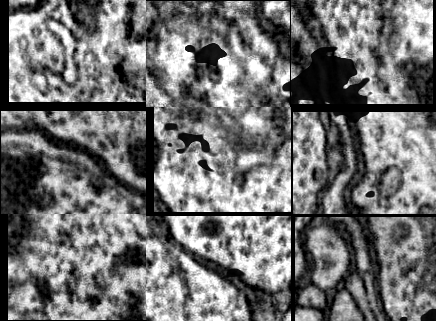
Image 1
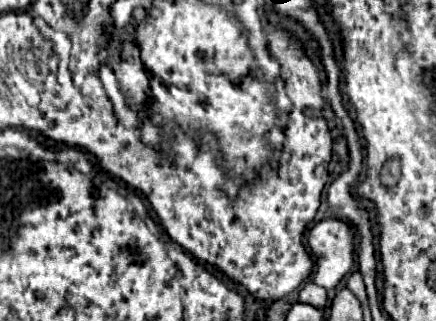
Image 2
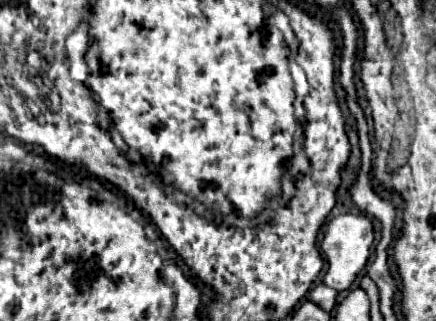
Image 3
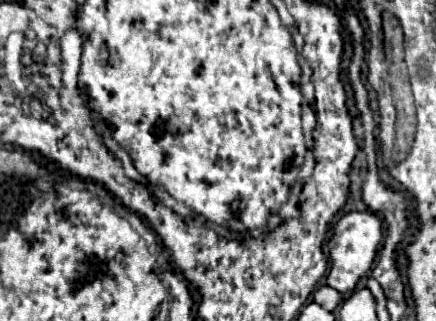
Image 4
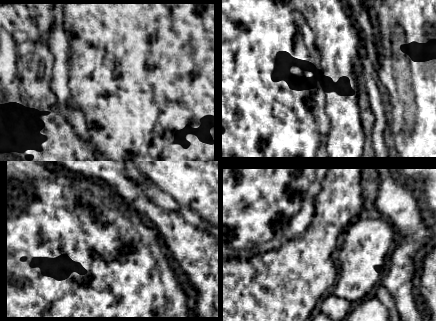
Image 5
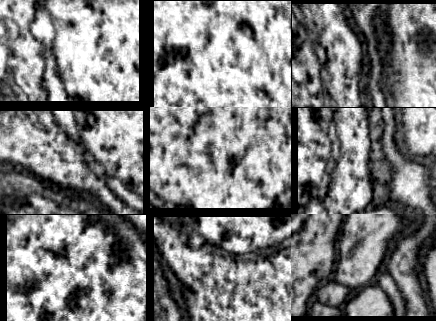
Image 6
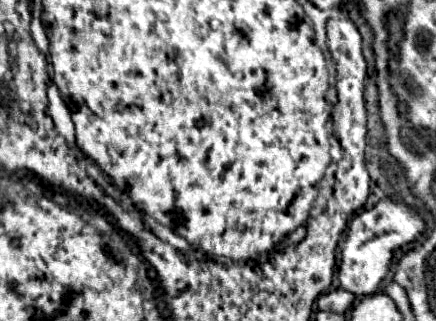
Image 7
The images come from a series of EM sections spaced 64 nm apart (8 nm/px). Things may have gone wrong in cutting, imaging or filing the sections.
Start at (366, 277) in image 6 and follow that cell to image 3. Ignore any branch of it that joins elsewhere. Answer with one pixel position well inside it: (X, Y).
(347, 242)

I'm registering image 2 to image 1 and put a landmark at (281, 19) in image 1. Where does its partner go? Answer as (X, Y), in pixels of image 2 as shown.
(282, 18)

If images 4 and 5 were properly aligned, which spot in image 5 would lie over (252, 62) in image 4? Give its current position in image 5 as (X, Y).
(256, 58)

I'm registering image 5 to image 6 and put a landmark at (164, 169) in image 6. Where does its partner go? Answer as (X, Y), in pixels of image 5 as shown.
(166, 170)

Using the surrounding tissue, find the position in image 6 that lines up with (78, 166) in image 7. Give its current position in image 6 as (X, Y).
(75, 170)

